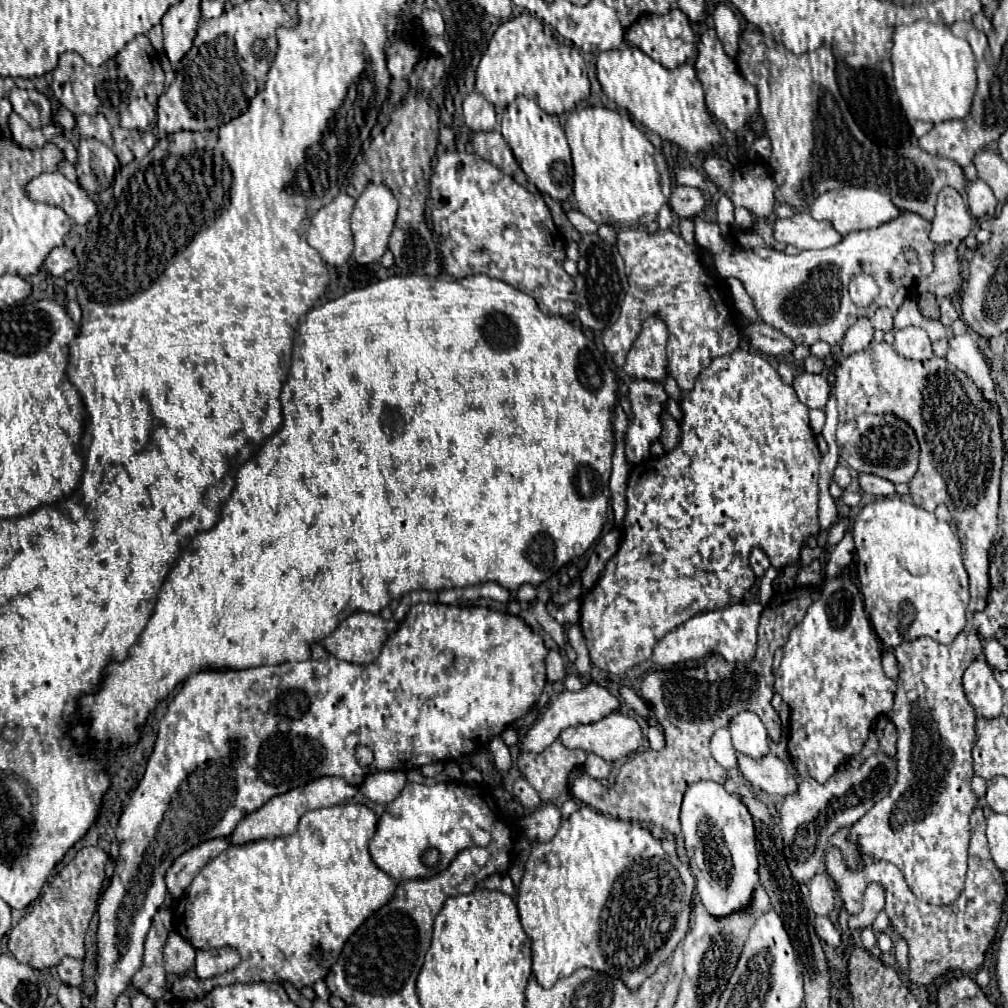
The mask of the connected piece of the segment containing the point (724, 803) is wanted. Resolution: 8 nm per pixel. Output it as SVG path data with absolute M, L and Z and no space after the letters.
M711 780L695 782L683 798L681 828L691 872L697 880L695 892L707 914L719 918L731 916L731 912L747 912L751 908L751 896L759 886L755 826L747 806L721 784Z

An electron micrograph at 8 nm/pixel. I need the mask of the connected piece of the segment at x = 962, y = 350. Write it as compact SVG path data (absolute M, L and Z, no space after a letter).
M971 334L965 336L955 336L949 340L949 352L947 352L947 362L953 364L957 370L961 370L967 378L973 380L973 384L979 388L983 400L999 412L997 404L997 388L995 382L989 376L989 368L983 360L983 356L977 350L977 342L973 340Z

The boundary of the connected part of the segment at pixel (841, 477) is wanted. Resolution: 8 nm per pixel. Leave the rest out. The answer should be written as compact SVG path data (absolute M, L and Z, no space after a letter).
M839 464L839 466L833 470L833 480L845 490L845 488L849 486L849 482L851 482L851 472L849 472L849 468L843 466L843 464Z

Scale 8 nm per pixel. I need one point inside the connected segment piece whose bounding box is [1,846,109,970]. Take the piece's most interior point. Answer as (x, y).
(55, 927)

